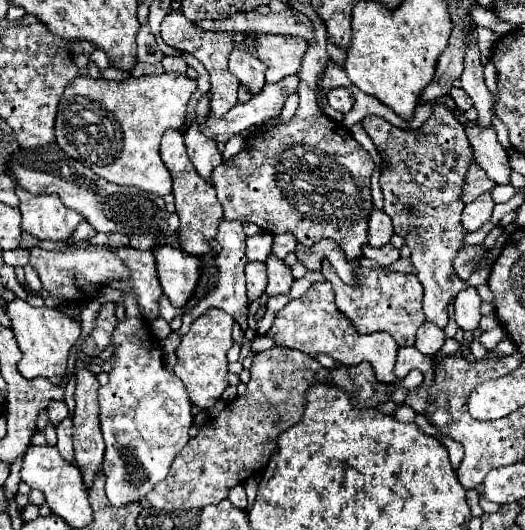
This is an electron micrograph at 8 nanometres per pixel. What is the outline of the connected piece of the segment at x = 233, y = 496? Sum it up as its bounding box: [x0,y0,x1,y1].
[228,484,246,510]

